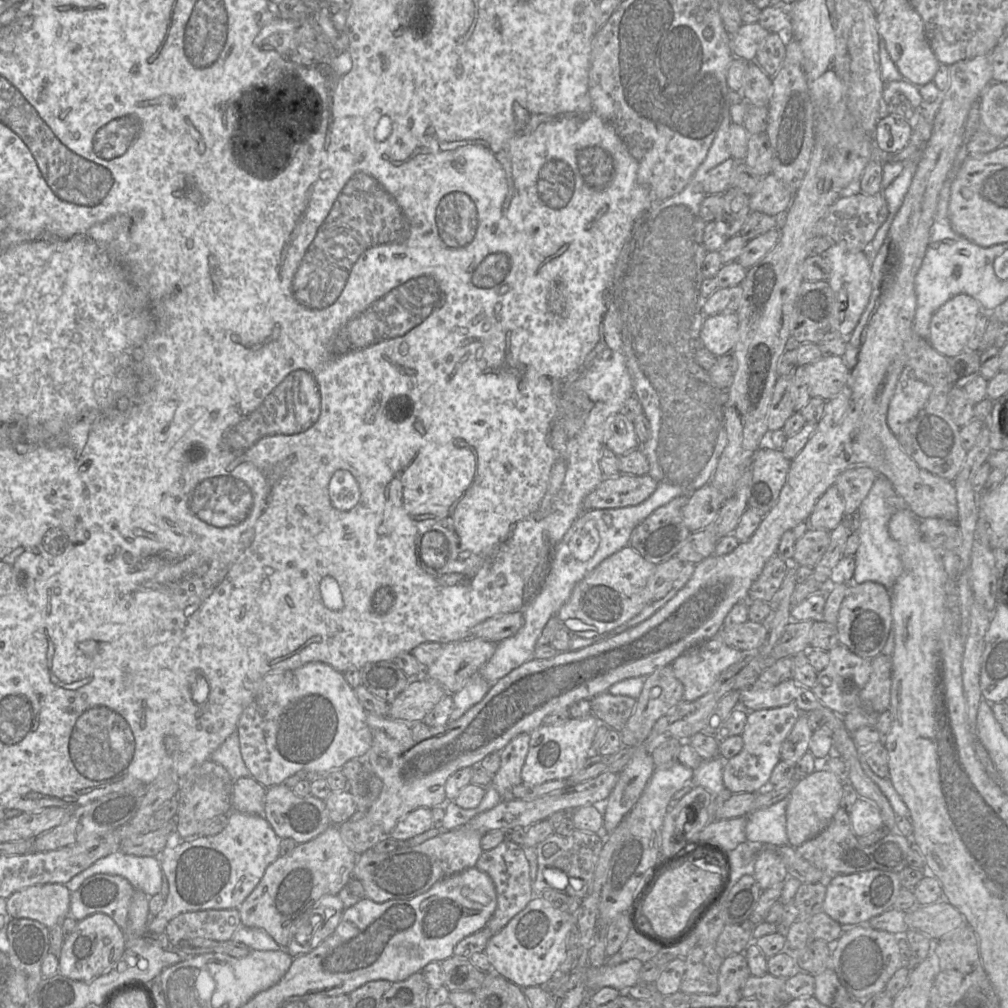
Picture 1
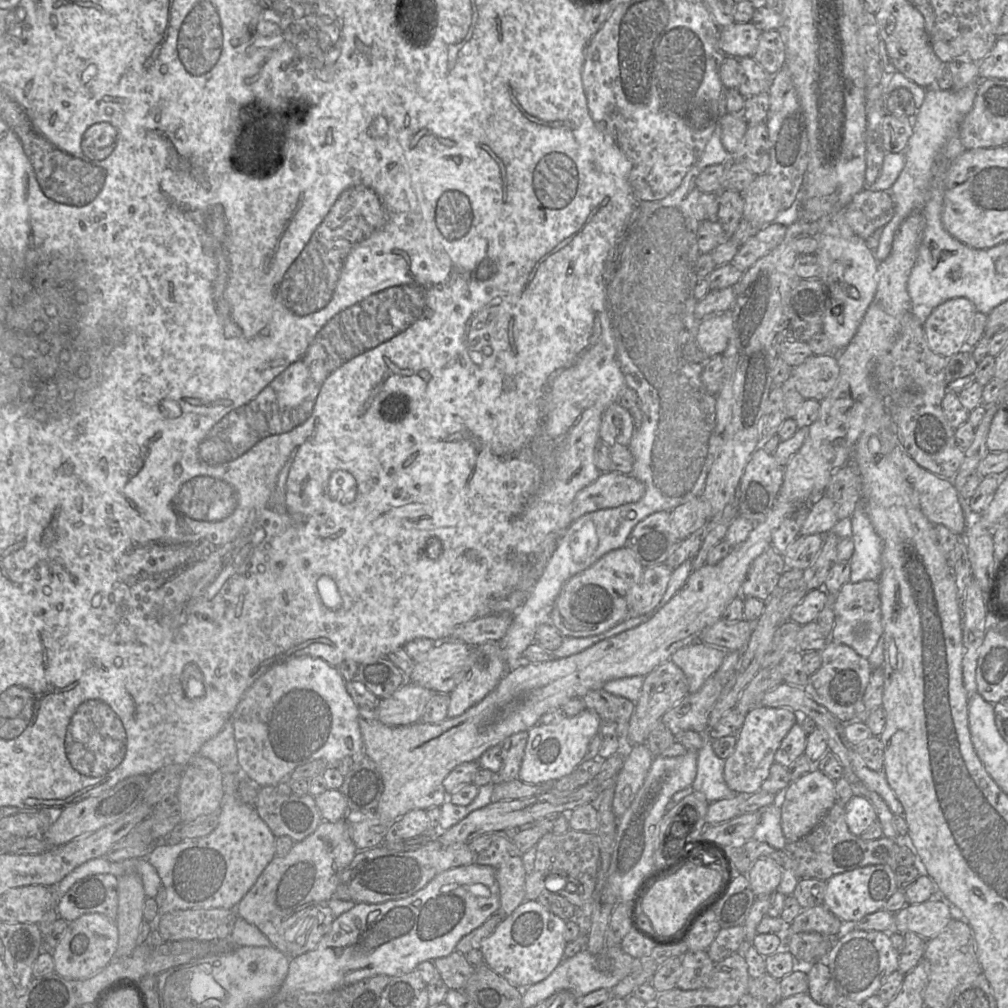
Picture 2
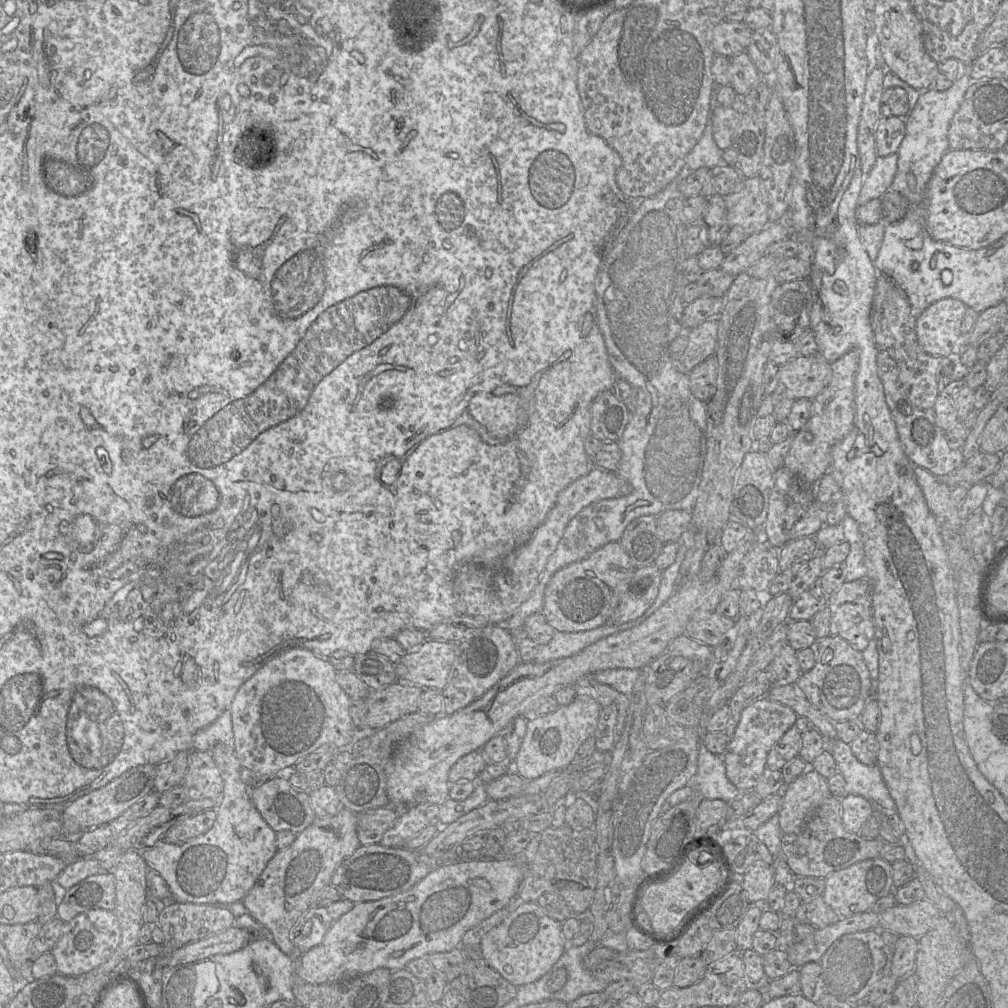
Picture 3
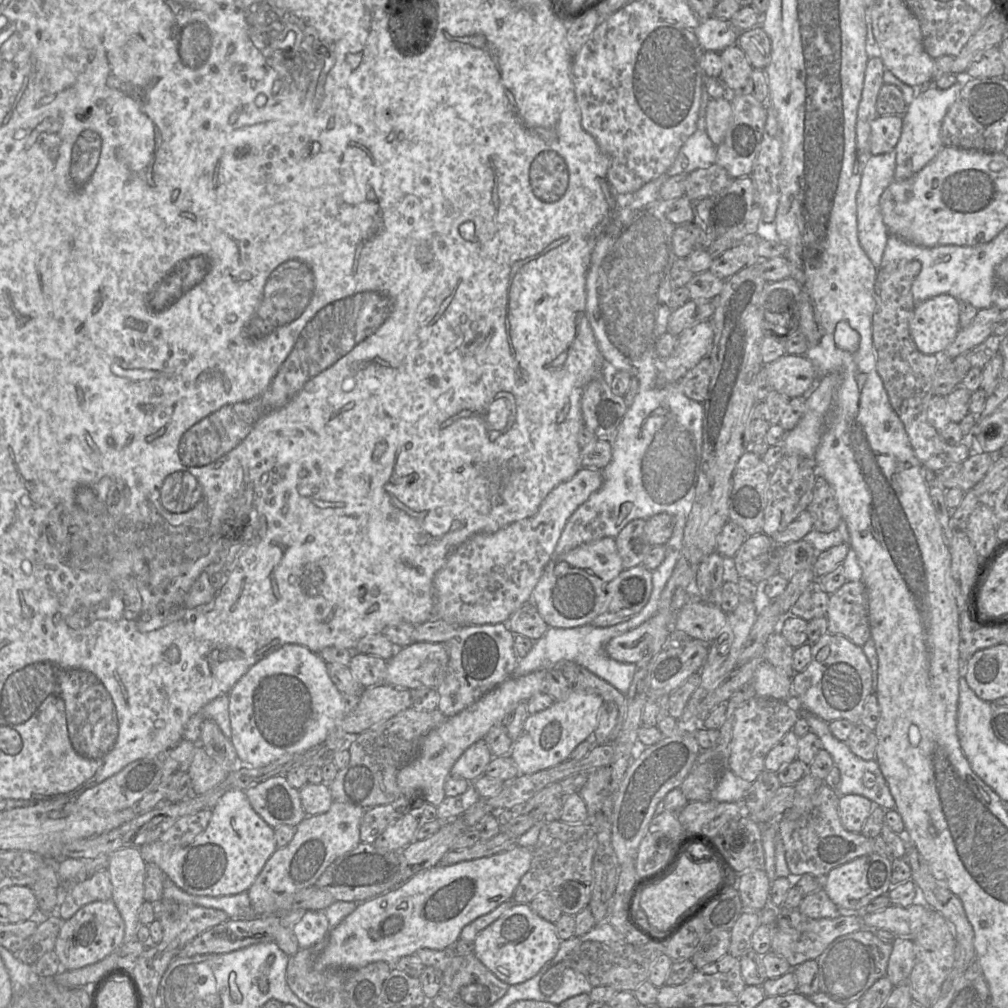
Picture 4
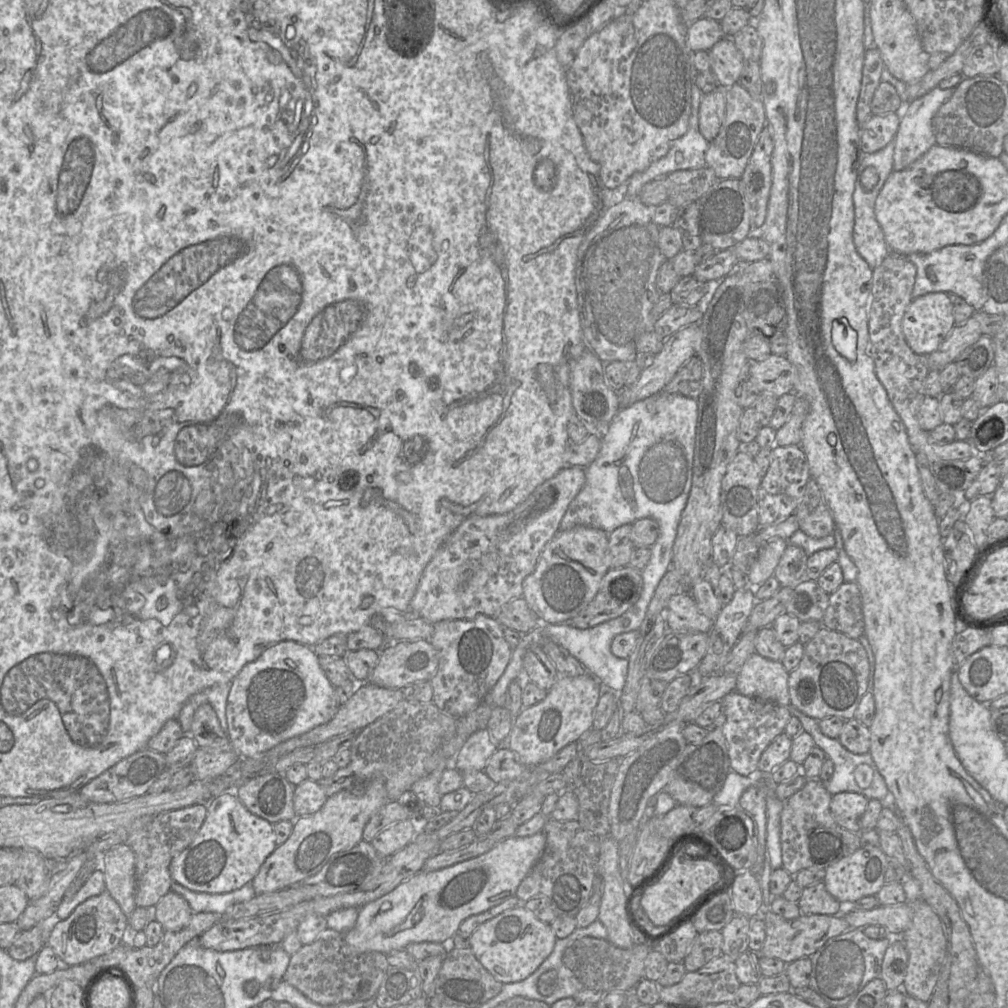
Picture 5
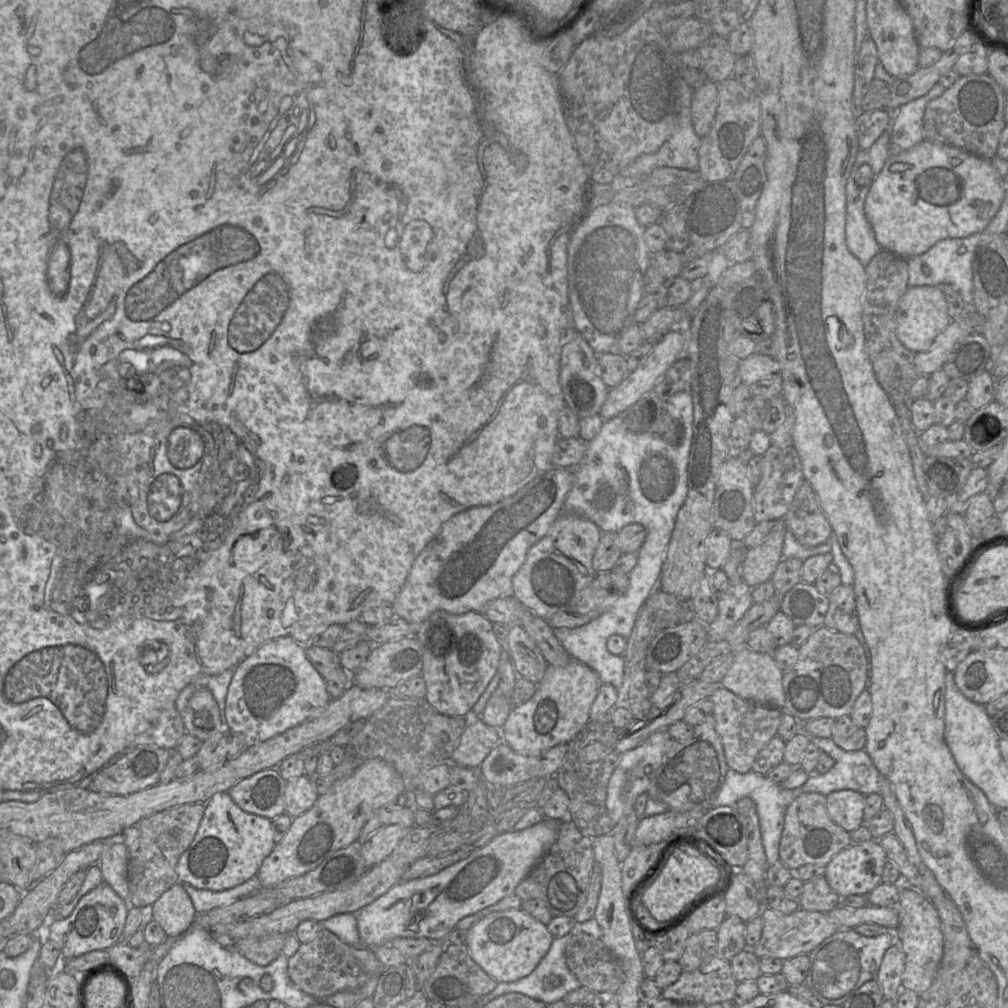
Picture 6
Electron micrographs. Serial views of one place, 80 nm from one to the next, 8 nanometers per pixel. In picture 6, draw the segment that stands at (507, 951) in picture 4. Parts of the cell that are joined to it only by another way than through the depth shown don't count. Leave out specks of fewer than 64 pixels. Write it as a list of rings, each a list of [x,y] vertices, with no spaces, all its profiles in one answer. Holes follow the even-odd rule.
[[[520,908],[484,917],[467,931],[465,944],[472,959],[500,983],[514,982],[529,975],[547,954],[553,939],[547,925]]]

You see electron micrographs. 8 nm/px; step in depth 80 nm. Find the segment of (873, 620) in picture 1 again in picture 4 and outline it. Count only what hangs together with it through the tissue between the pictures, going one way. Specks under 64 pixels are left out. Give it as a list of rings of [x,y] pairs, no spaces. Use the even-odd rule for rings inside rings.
[[[863,581],[846,582],[829,597],[826,612],[828,633],[841,635],[857,646],[863,647],[871,638],[867,589]]]

